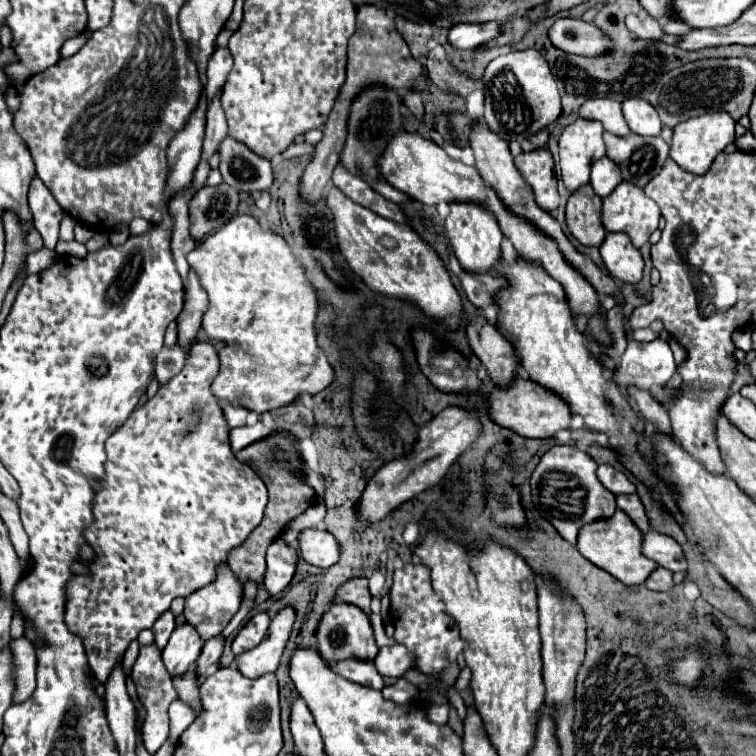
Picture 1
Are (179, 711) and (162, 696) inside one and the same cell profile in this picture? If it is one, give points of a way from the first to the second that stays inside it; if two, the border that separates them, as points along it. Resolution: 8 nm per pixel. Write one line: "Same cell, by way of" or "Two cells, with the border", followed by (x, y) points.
Two cells, with the border (170, 739), (170, 719), (168, 716), (168, 708), (170, 707), (170, 704), (173, 701), (175, 701), (175, 699), (179, 698)

